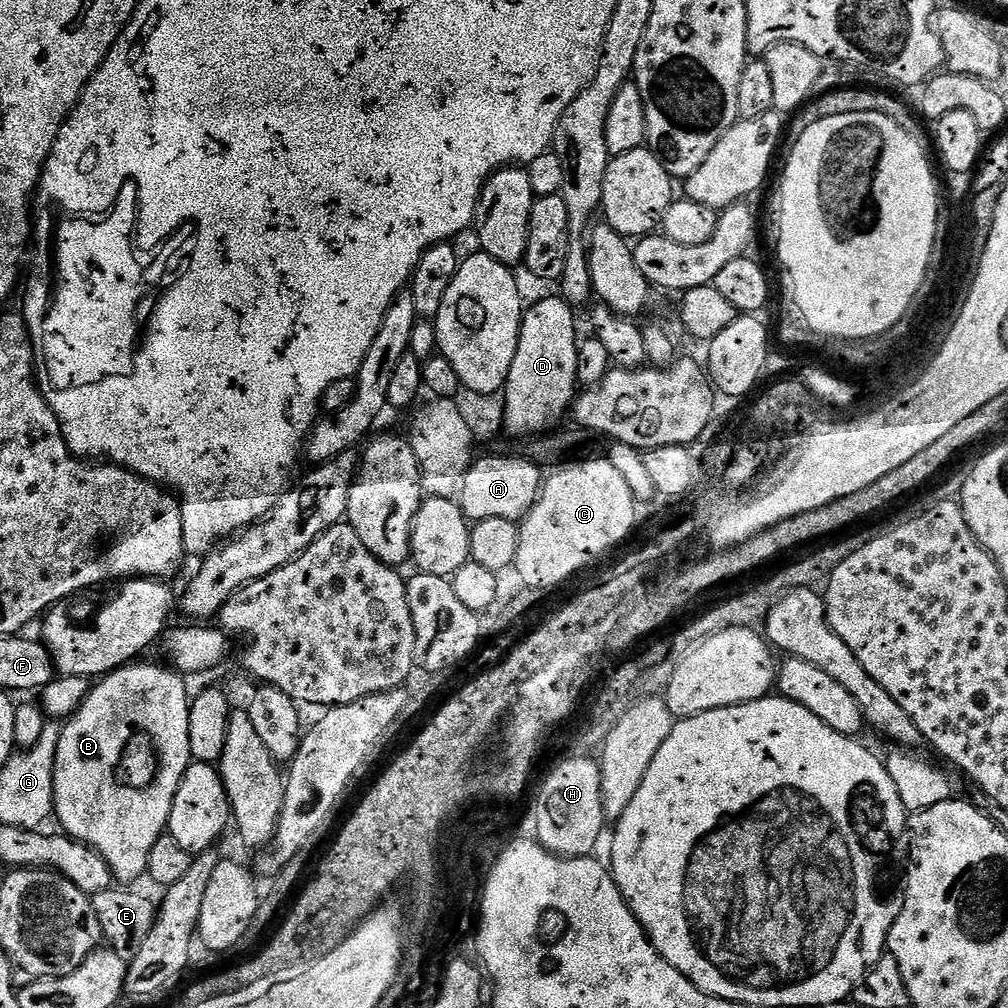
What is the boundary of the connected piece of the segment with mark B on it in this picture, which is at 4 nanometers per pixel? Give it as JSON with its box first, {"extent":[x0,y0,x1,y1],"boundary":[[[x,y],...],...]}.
{"extent":[52,662,193,882],"boundary":[[[133,662],[131,664],[126,664],[122,668],[116,669],[114,672],[109,672],[107,676],[103,677],[99,681],[100,684],[91,689],[89,691],[88,696],[82,702],[82,706],[80,709],[76,711],[75,716],[67,717],[66,723],[60,729],[60,737],[58,738],[58,754],[54,758],[54,802],[52,803],[52,807],[54,809],[55,819],[58,821],[60,819],[60,824],[65,833],[71,839],[81,843],[88,844],[95,850],[98,854],[102,854],[102,858],[108,863],[110,866],[110,870],[112,871],[113,877],[117,881],[120,882],[128,882],[124,880],[136,880],[139,876],[143,877],[145,873],[148,871],[148,859],[150,858],[150,852],[154,850],[154,844],[158,842],[158,838],[160,836],[165,835],[166,829],[168,827],[168,819],[170,818],[170,810],[174,806],[174,794],[178,794],[178,786],[182,782],[182,774],[186,774],[186,770],[188,769],[189,764],[193,763],[192,751],[190,750],[190,692],[188,696],[188,688],[184,685],[185,677],[181,675],[181,673],[177,672],[175,667],[167,666],[168,668],[163,668],[160,664],[140,664],[144,662]]]}

